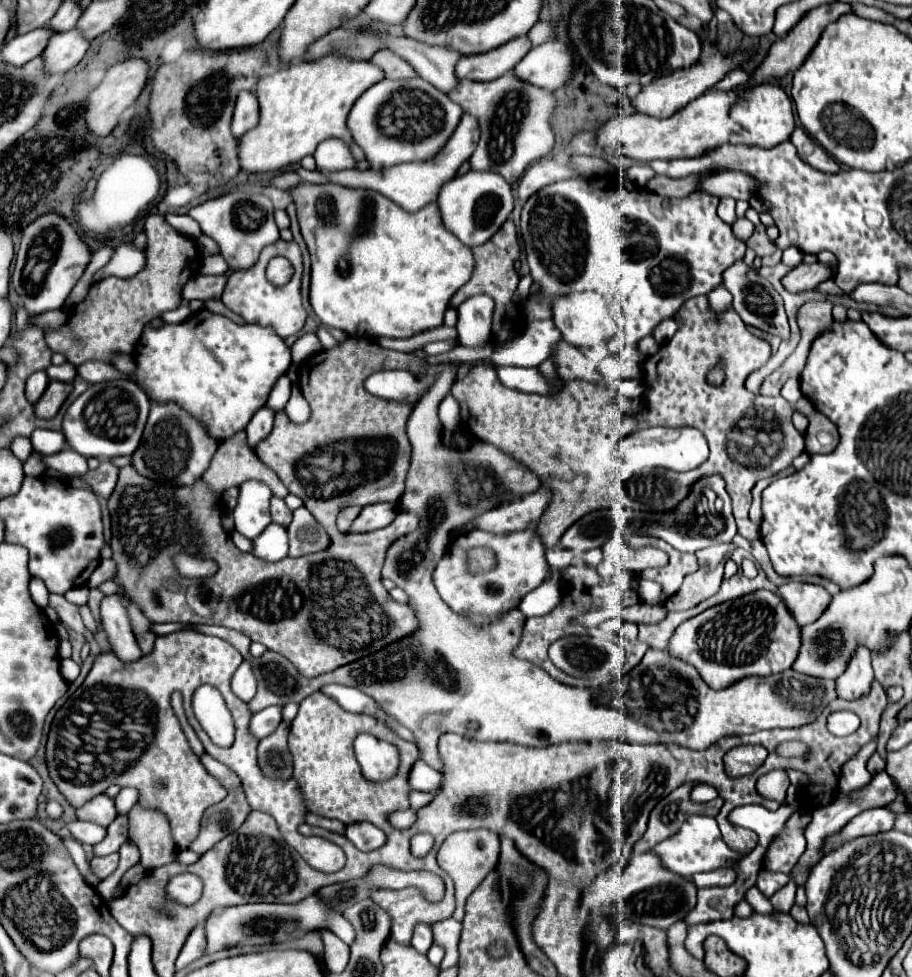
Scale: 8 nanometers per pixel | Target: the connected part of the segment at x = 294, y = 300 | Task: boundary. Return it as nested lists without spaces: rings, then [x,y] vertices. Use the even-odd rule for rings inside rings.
[[[278,239],[274,245],[268,245],[262,253],[260,253],[260,259],[254,267],[246,269],[246,271],[234,271],[230,277],[228,277],[228,283],[224,287],[224,293],[222,293],[222,303],[232,309],[234,313],[238,313],[246,323],[256,323],[256,325],[262,325],[262,327],[272,327],[280,337],[288,337],[288,335],[294,335],[298,331],[302,331],[302,325],[306,321],[306,311],[302,307],[302,299],[300,299],[300,277],[302,277],[302,255],[300,255],[300,247],[296,245],[296,241],[282,241]],[[276,255],[282,255],[286,257],[292,267],[294,267],[294,275],[292,279],[282,285],[282,287],[276,287],[272,285],[266,275],[264,275],[264,269],[266,269],[266,263],[276,257]]]

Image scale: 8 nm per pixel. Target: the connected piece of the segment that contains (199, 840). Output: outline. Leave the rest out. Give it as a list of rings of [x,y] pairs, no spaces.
[[[204,753],[200,757],[200,761],[206,767],[206,771],[222,783],[222,787],[228,791],[228,795],[218,805],[210,805],[202,815],[200,833],[188,847],[190,851],[194,851],[198,855],[206,853],[206,849],[210,849],[226,833],[236,831],[250,813],[250,807],[242,795],[240,779],[226,765],[212,759],[208,753]]]

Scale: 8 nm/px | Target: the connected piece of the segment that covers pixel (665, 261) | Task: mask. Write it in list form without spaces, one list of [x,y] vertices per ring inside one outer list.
[[[612,171],[610,175],[604,175],[604,177],[596,177],[592,181],[586,181],[582,177],[576,177],[576,179],[566,179],[566,181],[558,181],[558,183],[552,183],[552,185],[546,185],[544,189],[540,189],[538,193],[534,193],[524,209],[522,209],[522,225],[520,225],[520,233],[522,233],[522,241],[524,241],[524,253],[526,253],[526,261],[528,261],[528,267],[530,267],[530,275],[534,279],[534,283],[538,285],[538,291],[532,293],[524,303],[524,313],[526,317],[532,321],[532,319],[552,319],[552,309],[550,309],[550,301],[554,297],[560,297],[560,295],[570,295],[570,293],[582,293],[582,291],[594,291],[598,295],[602,295],[606,301],[612,301],[616,299],[620,303],[620,315],[616,317],[616,323],[620,325],[620,329],[624,331],[626,335],[626,343],[634,345],[638,343],[642,337],[648,337],[654,327],[658,327],[662,321],[670,319],[674,315],[674,311],[682,305],[682,301],[690,299],[690,297],[696,297],[696,295],[708,295],[712,289],[716,289],[720,283],[722,283],[722,273],[724,269],[728,269],[730,265],[734,265],[734,261],[742,259],[744,253],[746,253],[746,245],[744,241],[736,239],[734,233],[732,233],[732,227],[726,225],[718,215],[716,215],[716,207],[718,207],[718,197],[714,195],[706,195],[706,193],[692,193],[688,197],[682,197],[682,199],[668,199],[668,197],[660,197],[660,195],[654,195],[650,191],[646,191],[644,187],[638,187],[634,183],[628,183],[626,175],[614,175],[616,171]]]

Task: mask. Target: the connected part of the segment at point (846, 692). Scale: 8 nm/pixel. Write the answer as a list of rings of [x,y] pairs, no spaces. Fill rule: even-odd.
[[[866,647],[856,649],[852,661],[848,663],[848,669],[836,679],[836,693],[840,699],[856,701],[858,697],[870,693],[870,685],[874,681],[870,659],[872,657]]]

